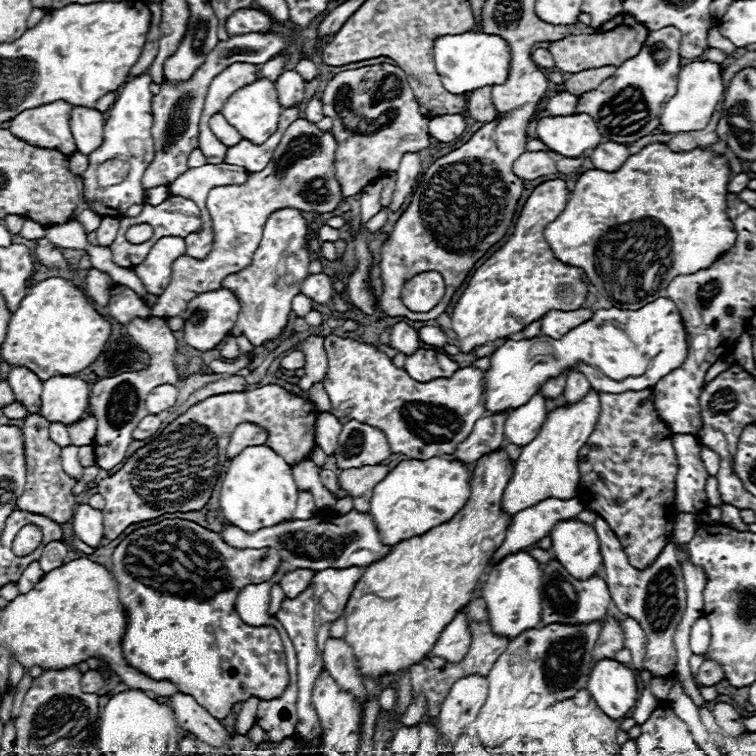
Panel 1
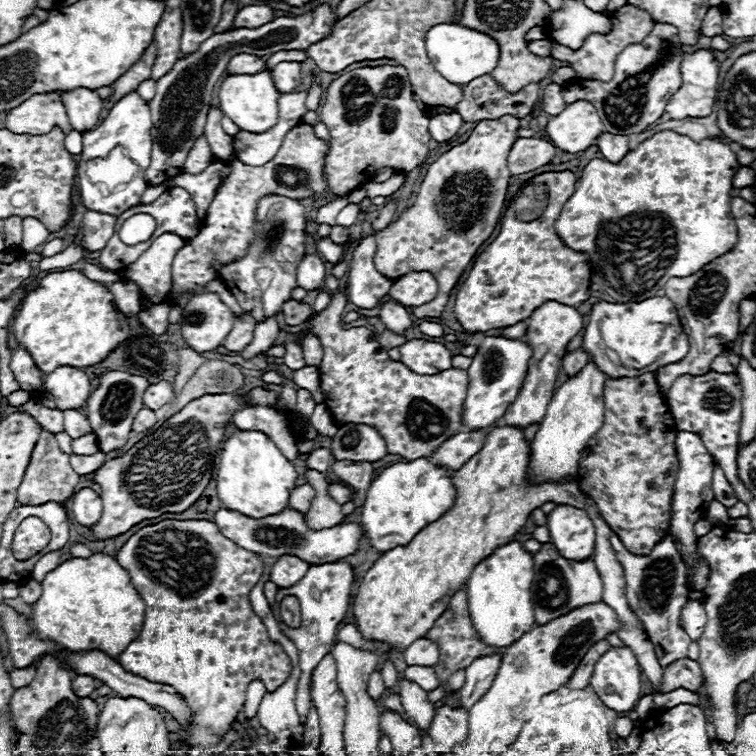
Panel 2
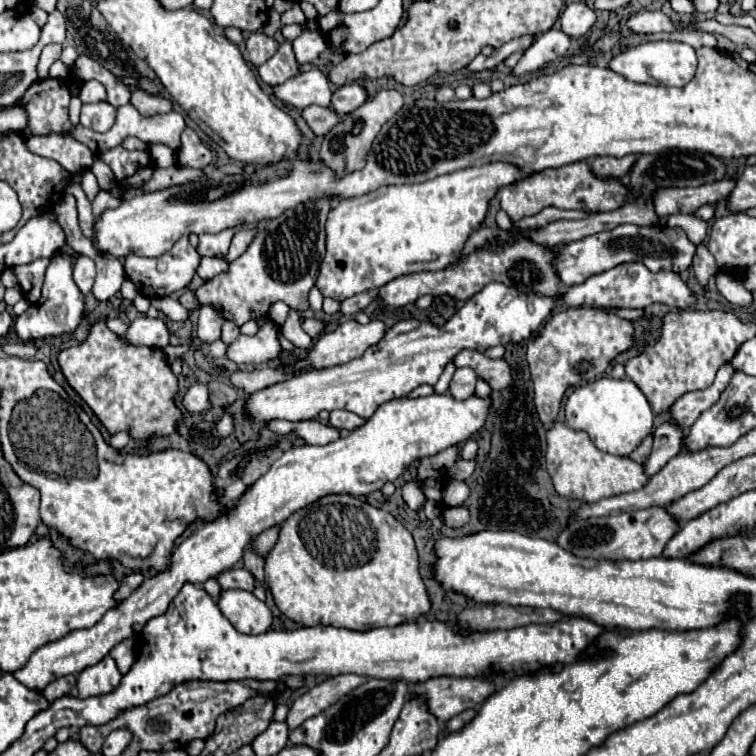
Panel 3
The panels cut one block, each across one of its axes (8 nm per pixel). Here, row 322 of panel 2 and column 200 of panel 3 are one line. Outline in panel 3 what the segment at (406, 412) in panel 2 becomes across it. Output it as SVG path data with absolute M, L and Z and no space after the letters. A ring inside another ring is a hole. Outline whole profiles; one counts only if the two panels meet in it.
M202 306L200 308L200 316L198 316L198 338L200 342L214 342L220 338L220 328L222 328L224 318L220 318L220 314L212 308L212 306Z

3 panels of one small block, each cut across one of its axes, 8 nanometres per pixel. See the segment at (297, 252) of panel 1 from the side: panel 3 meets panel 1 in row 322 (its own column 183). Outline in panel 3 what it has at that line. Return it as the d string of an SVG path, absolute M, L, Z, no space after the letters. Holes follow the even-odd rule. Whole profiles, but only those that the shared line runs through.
M184 236L184 238L176 240L174 246L168 252L164 252L162 256L156 256L156 258L144 258L144 256L136 256L136 254L126 256L124 270L142 296L158 298L158 296L170 296L170 294L182 290L184 286L188 286L198 264L200 264L200 254L196 252L196 248L192 248L188 244L188 236Z

